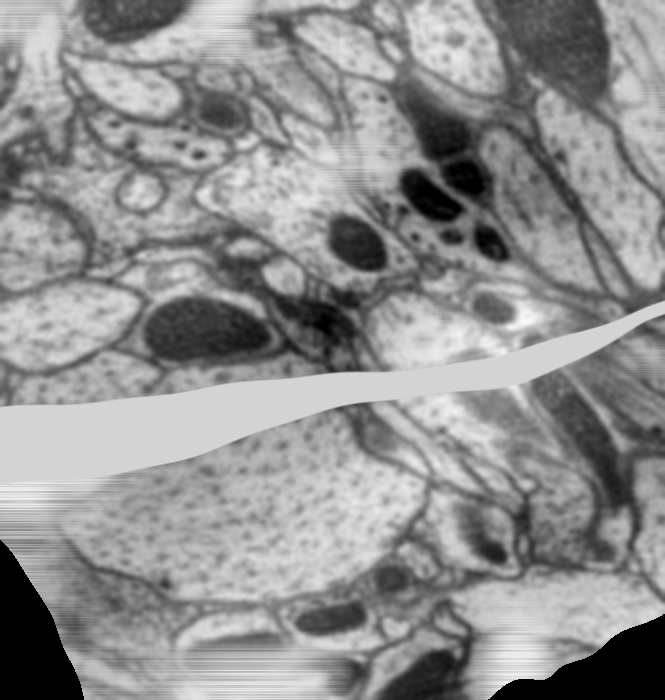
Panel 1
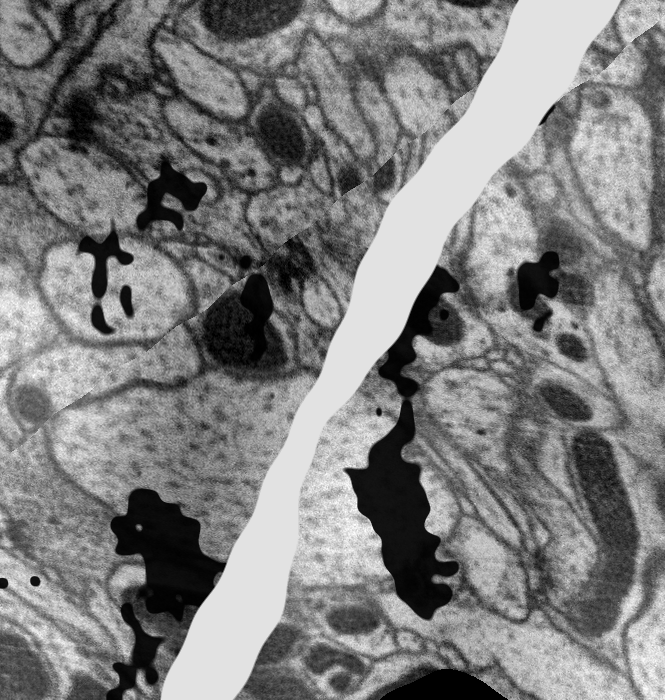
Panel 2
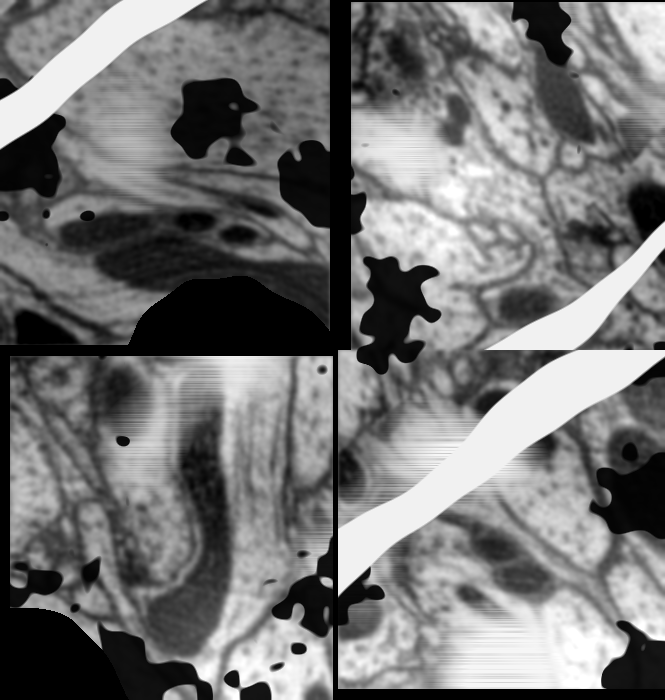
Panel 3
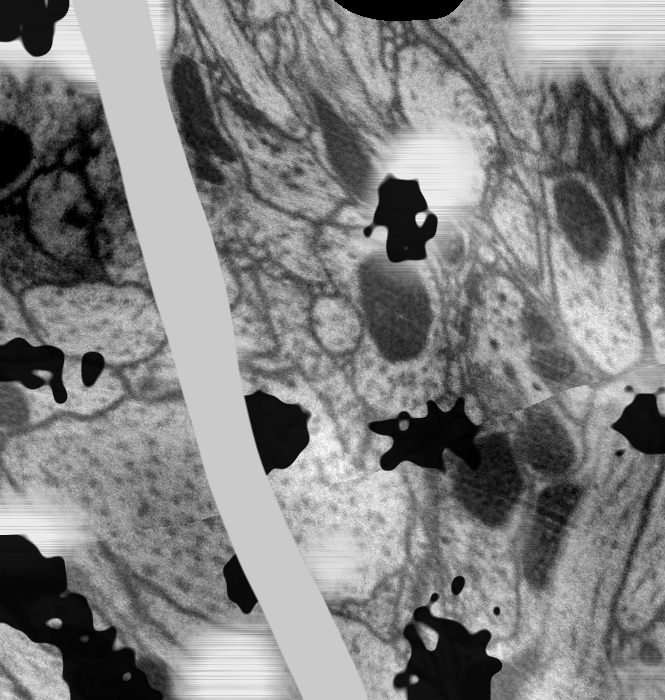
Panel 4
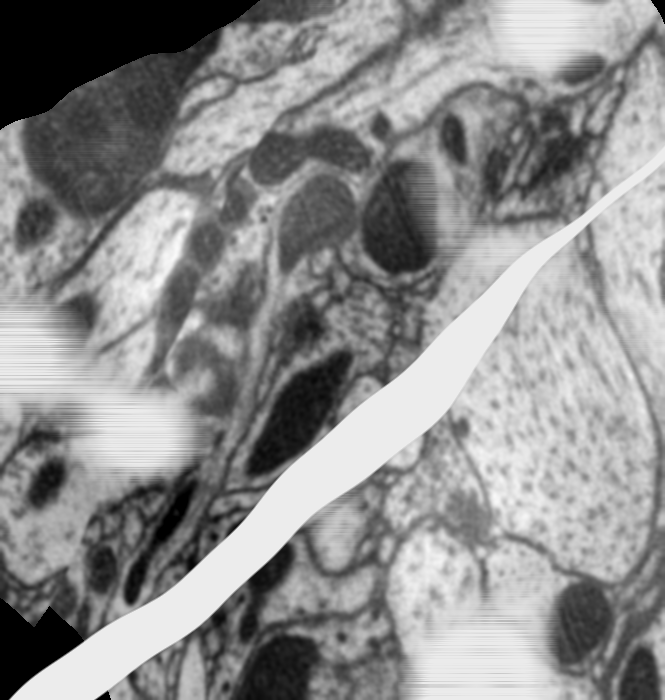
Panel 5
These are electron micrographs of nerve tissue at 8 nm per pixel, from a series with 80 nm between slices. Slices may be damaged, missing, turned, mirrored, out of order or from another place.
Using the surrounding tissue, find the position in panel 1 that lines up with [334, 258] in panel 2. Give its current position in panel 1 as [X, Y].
[287, 225]

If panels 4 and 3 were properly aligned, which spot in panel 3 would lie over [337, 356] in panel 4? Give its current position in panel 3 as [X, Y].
[659, 309]

